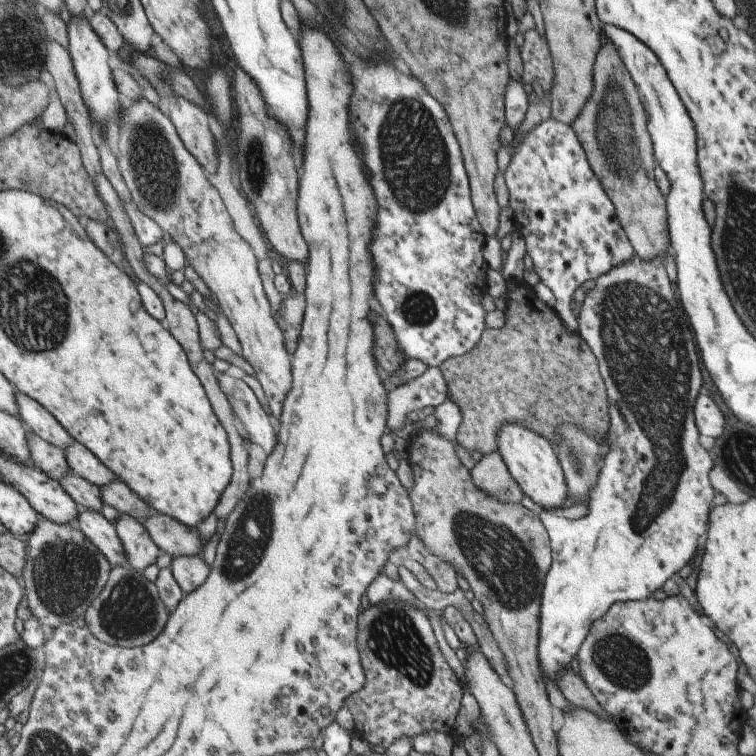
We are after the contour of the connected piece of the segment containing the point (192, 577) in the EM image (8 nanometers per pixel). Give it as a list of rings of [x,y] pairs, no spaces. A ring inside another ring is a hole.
[[[201,555],[173,557],[168,567],[177,586],[185,595],[199,588],[209,574],[209,568],[203,562]]]

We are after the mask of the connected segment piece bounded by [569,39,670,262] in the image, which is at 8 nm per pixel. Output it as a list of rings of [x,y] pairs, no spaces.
[[[602,39],[592,66],[593,84],[589,98],[569,124],[579,141],[593,174],[613,204],[633,252],[649,262],[669,249],[666,201],[654,179],[656,162],[647,132],[647,118],[635,85],[610,40]]]

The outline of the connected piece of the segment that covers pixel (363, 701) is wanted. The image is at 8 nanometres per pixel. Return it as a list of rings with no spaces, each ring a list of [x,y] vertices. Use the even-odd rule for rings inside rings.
[[[399,600],[379,602],[375,606],[361,609],[357,616],[357,634],[355,644],[365,672],[365,684],[355,694],[347,696],[343,706],[351,713],[353,730],[359,738],[369,745],[388,748],[402,736],[413,738],[415,734],[425,732],[443,732],[452,735],[455,732],[455,717],[458,714],[462,688],[459,680],[449,668],[433,637],[431,624],[425,615],[413,604],[403,604]]]

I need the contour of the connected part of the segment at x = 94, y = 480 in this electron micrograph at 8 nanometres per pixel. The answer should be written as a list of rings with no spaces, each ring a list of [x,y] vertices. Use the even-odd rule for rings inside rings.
[[[77,441],[71,442],[67,448],[63,449],[63,452],[69,470],[89,482],[89,484],[101,488],[101,486],[111,484],[116,479],[115,474],[109,468],[105,468],[93,456],[93,453],[89,452],[89,449],[86,449]]]

